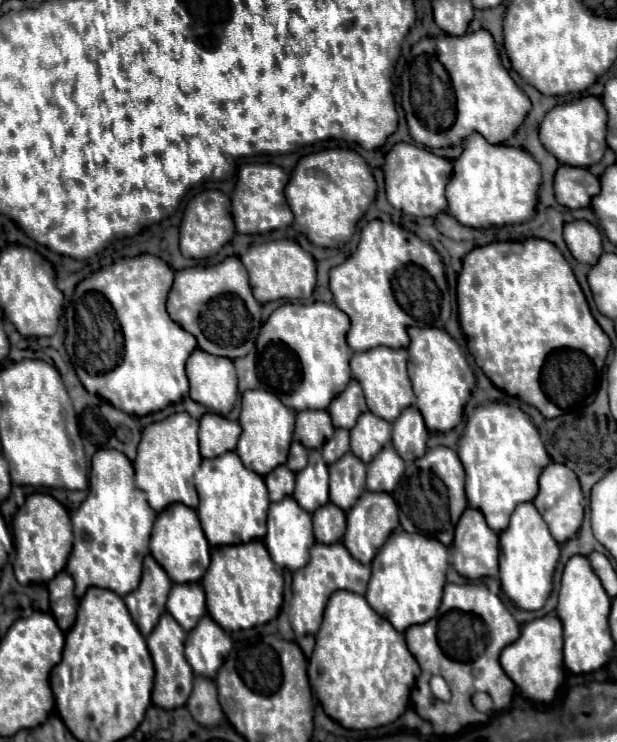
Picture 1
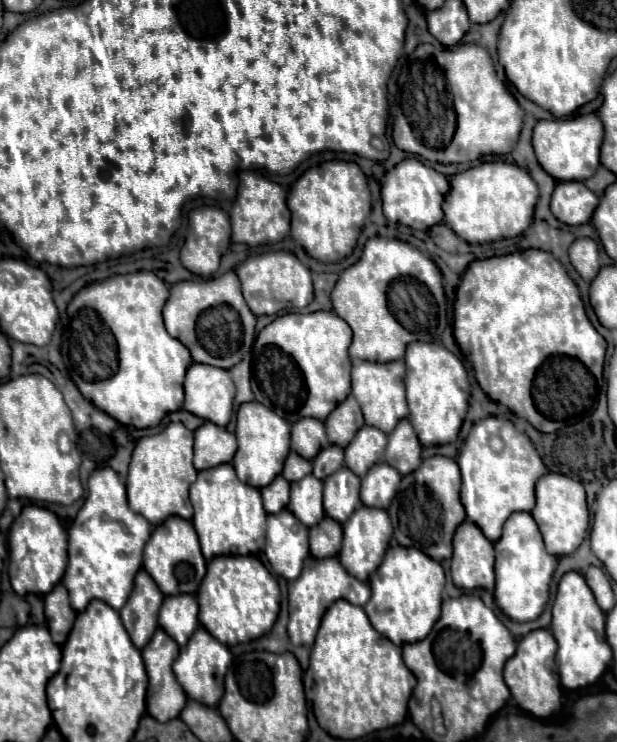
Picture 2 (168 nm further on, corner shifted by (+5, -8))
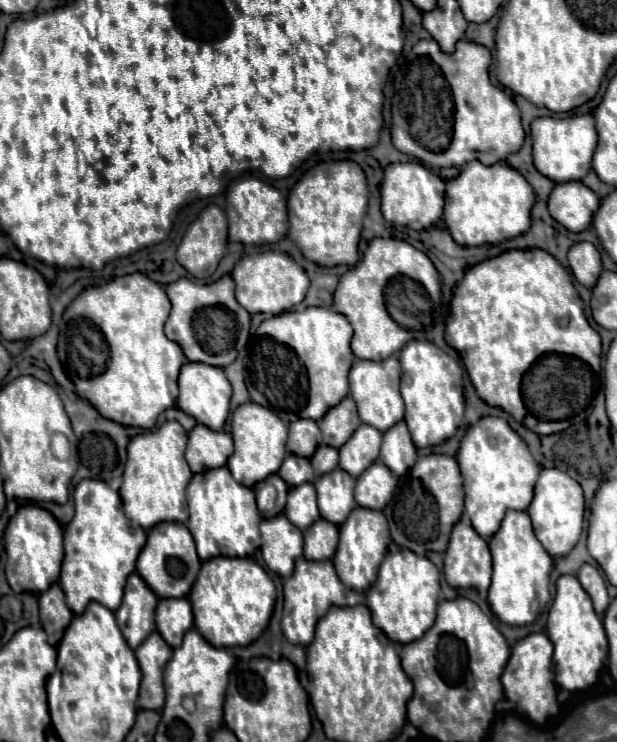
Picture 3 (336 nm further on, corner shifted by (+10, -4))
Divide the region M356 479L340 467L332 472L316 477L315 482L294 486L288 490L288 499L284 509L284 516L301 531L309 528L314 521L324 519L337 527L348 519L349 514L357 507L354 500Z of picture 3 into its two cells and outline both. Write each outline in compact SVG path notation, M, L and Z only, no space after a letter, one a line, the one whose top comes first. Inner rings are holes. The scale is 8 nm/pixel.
M340 467L316 477L313 487L321 519L336 524L337 527L345 523L349 514L357 507L354 500L356 479Z
M313 483L301 484L288 490L284 516L301 531L305 531L314 521L321 519Z

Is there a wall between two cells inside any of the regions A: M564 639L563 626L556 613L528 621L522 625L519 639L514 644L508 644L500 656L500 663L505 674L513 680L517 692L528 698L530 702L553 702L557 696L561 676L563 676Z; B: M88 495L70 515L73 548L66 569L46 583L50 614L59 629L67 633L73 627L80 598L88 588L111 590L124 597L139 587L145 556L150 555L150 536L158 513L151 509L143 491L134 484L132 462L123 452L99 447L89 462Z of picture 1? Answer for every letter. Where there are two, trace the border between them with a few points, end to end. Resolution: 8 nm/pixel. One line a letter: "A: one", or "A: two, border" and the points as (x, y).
A: one
B: two, border (66, 569), (73, 581), (73, 591), (79, 599)

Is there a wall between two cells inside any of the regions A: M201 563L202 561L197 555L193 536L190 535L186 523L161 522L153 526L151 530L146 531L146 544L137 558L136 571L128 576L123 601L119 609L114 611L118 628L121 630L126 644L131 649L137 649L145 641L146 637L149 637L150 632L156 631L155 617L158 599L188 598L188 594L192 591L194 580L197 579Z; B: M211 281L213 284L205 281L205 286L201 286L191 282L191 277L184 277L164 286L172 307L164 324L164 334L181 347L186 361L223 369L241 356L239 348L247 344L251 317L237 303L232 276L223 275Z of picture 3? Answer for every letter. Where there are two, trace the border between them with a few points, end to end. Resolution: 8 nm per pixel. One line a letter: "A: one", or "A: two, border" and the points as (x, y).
A: two, border (137, 571), (137, 574), (158, 598)
B: one

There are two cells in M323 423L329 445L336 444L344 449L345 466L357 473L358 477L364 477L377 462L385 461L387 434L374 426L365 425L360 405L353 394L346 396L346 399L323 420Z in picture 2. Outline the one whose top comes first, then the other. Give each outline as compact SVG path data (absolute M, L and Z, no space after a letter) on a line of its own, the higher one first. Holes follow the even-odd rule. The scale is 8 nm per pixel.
M350 393L324 420L329 445L336 444L346 449L359 428L365 425L360 405Z
M364 425L344 449L345 466L357 473L358 477L364 477L374 464L385 461L386 446L385 432L374 426Z

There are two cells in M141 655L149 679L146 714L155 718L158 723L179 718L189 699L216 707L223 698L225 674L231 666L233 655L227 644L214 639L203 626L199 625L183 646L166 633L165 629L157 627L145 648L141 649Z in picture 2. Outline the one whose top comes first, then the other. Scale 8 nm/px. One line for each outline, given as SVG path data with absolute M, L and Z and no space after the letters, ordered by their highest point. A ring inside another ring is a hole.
M199 625L187 644L180 647L177 660L173 663L173 672L189 699L216 707L223 698L225 674L231 666L231 661L233 661L233 655L228 645L214 639L214 636Z
M157 627L154 635L147 642L145 648L141 649L142 659L148 675L149 685L147 686L146 707L147 715L155 718L158 723L166 723L173 718L179 718L189 697L185 689L178 683L177 676L173 672L173 663L179 655L180 645L174 640L165 629Z

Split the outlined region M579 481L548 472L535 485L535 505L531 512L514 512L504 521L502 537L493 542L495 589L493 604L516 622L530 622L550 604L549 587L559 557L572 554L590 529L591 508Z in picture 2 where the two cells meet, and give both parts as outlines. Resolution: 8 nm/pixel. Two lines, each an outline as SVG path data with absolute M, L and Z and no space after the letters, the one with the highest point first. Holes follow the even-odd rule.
M548 472L535 485L535 505L531 516L539 524L546 551L556 557L576 551L590 529L591 508L587 505L585 489L579 481L563 474Z
M514 512L504 521L502 537L493 542L495 550L495 589L493 604L516 622L530 622L541 616L550 604L549 587L559 557L550 555L543 543L539 524L531 512Z

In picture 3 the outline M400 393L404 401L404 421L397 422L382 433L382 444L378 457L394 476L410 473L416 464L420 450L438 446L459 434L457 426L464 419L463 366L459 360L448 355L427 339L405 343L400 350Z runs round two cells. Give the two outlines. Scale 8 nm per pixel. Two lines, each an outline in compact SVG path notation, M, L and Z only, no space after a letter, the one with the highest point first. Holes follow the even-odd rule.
M427 339L405 343L400 350L400 393L404 401L404 422L418 450L438 446L459 434L457 426L464 419L463 366Z
M397 422L389 430L382 433L382 444L378 457L381 464L385 464L394 476L401 477L410 473L411 467L416 464L420 450L413 443L407 423Z

